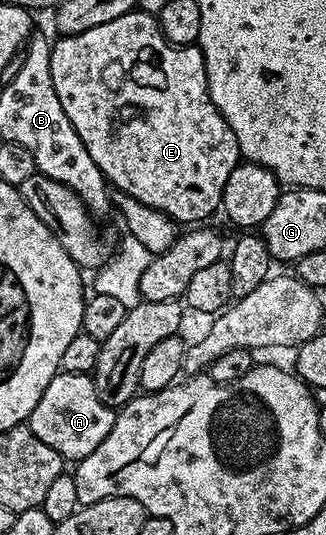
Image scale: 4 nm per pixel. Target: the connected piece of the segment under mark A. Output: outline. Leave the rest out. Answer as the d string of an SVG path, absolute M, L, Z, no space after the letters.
M61 371L54 379L50 379L50 387L42 391L42 399L38 399L38 407L34 407L26 424L30 431L34 431L34 435L38 435L38 439L42 439L42 443L54 447L54 451L58 451L61 457L69 462L79 463L83 457L90 455L90 451L94 451L94 447L98 447L98 443L102 443L102 439L106 439L106 435L110 435L110 427L114 427L116 414L117 410L113 406L102 403L95 380L89 374L74 375Z

